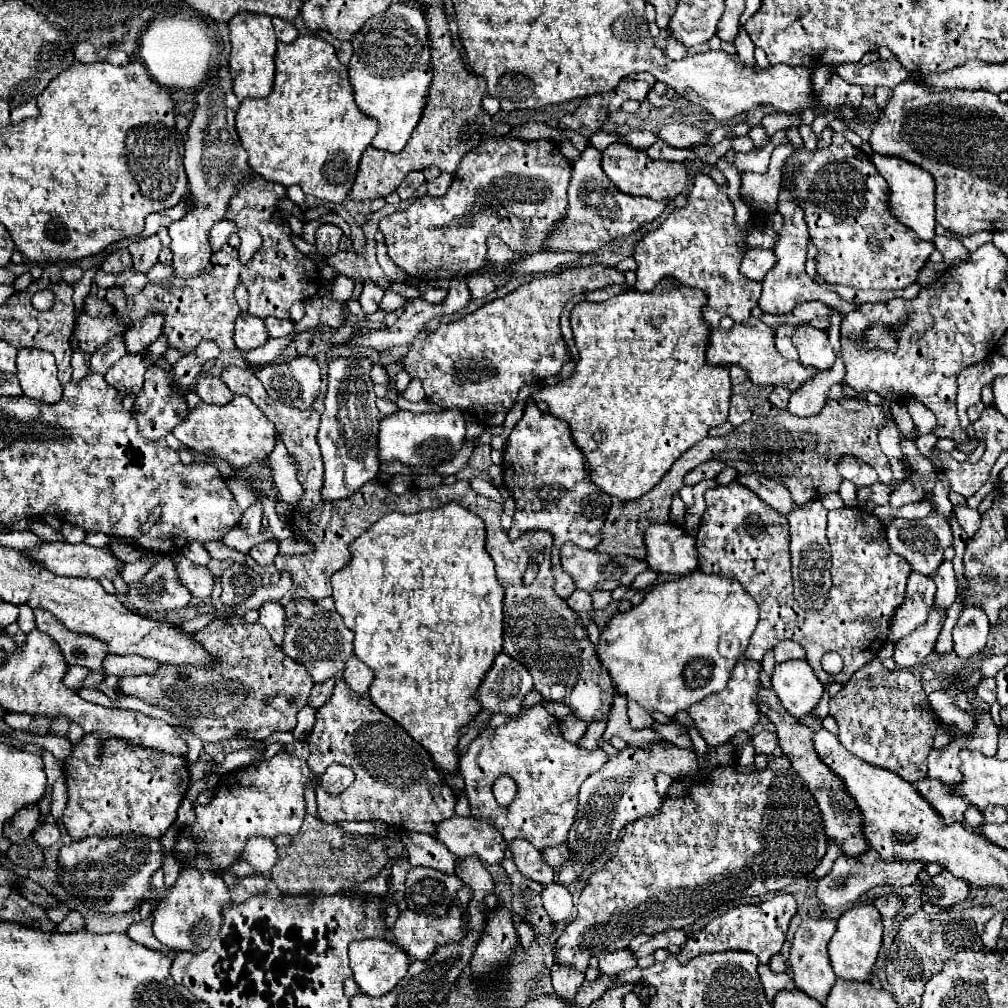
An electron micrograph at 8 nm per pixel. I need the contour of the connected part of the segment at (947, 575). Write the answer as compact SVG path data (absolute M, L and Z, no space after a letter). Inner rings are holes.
M943 559L943 565L937 567L937 573L933 573L933 581L937 585L935 605L941 611L947 611L957 597L957 581L955 581L955 571L953 571L951 561Z

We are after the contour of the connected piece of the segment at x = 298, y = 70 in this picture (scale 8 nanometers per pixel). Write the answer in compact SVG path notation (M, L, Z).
M299 35L293 43L277 41L275 65L273 91L263 99L243 99L235 115L237 135L249 155L247 163L265 181L285 187L299 185L305 195L343 203L353 187L361 155L377 135L377 121L357 111L353 91L349 89L347 67L337 59L335 49L327 41L315 35Z

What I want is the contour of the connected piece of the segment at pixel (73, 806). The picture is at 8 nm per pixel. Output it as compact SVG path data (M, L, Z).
M85 733L73 743L63 773L69 789L63 825L71 841L91 835L117 837L121 833L159 839L177 819L177 809L191 781L185 757L115 739L107 733Z

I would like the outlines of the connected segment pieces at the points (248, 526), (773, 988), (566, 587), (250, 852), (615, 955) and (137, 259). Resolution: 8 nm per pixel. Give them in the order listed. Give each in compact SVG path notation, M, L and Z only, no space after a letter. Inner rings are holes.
M253 503L245 513L243 513L243 519L241 519L241 527L249 533L249 535L257 535L259 529L261 529L261 513L263 513L263 507Z
M759 965L759 977L761 977L761 983L763 983L763 989L765 989L765 995L767 995L767 1001L773 1001L773 997L787 989L787 983L791 981L791 975L789 973L773 973L769 969L769 965Z
M561 569L561 573L559 575L555 575L557 577L557 583L555 583L555 591L563 597L563 599L567 599L571 593L573 593L573 589L575 589L575 585L573 585L573 579L571 577L567 577L567 573Z
M249 837L241 857L259 873L269 875L277 863L277 847L267 837Z
M613 951L613 953L603 953L599 957L599 969L601 973L607 973L607 975L613 975L613 973L619 973L623 969L631 969L637 965L637 959L627 951Z
M153 235L153 237L147 237L143 241L133 241L127 249L133 257L133 271L147 273L157 263L161 243L159 243L159 237Z

